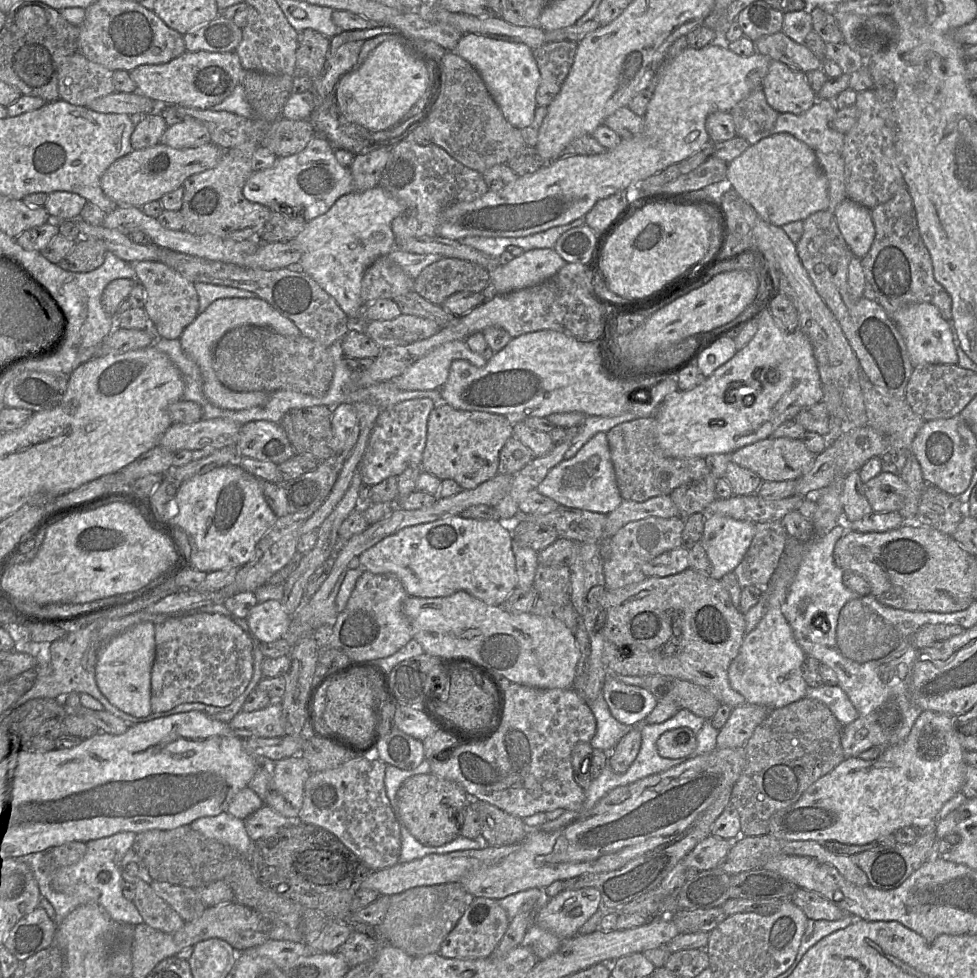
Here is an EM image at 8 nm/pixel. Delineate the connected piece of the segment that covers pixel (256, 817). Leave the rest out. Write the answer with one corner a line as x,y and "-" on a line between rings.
264,805
244,819
246,831
252,841
268,838
277,833
281,828
292,825
295,822
267,805

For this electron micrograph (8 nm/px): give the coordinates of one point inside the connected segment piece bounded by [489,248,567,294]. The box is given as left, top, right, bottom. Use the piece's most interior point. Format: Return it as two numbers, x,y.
534,266

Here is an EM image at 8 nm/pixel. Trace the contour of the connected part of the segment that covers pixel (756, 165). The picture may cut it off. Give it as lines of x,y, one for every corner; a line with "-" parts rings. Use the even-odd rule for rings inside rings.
788,133
771,135
751,144
740,156
727,164
726,181
728,188
732,188
750,204
763,220
775,226
802,221
817,211
829,208
828,180
815,152
806,143

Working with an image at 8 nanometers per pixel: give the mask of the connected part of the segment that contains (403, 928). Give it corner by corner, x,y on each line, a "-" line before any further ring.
460,882
441,885
420,886
390,896
391,904
379,934
393,947
412,956
439,953
440,946
456,926
474,896
467,892

